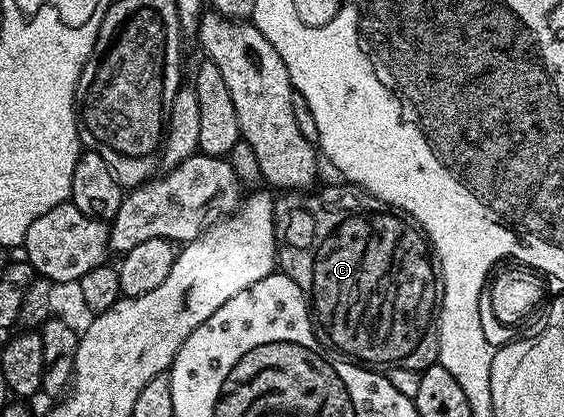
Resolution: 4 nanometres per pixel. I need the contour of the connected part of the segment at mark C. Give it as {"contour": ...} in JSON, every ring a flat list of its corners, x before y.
{"contour":[[353,184,342,186,326,186,323,190,313,192,282,192,274,199,274,231,278,241,277,269,288,275,305,292,313,317,320,327,321,333,330,337,329,345,335,351,341,352,347,359,369,364,374,368,412,369,419,372,427,366,438,362,438,307,440,305,440,274,432,257,430,239,422,230,422,225,403,210,395,210,378,198,371,198,367,190]]}

